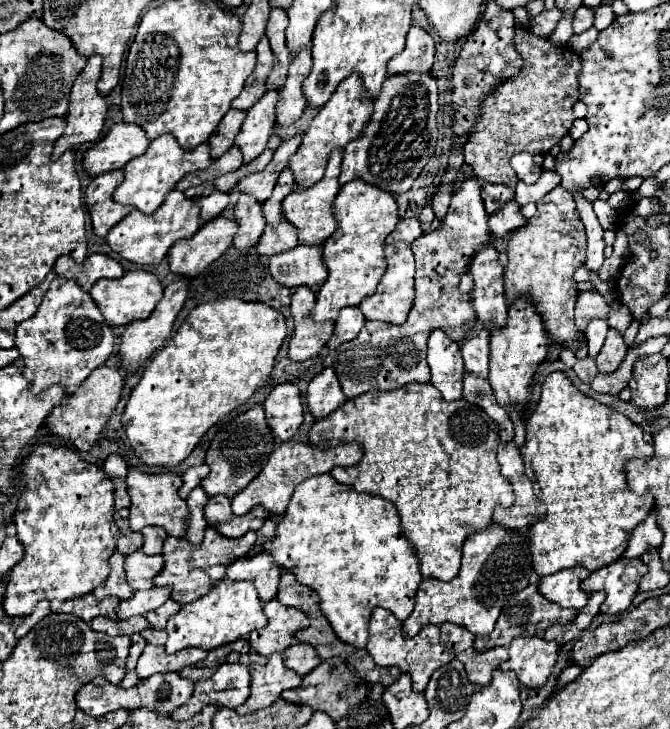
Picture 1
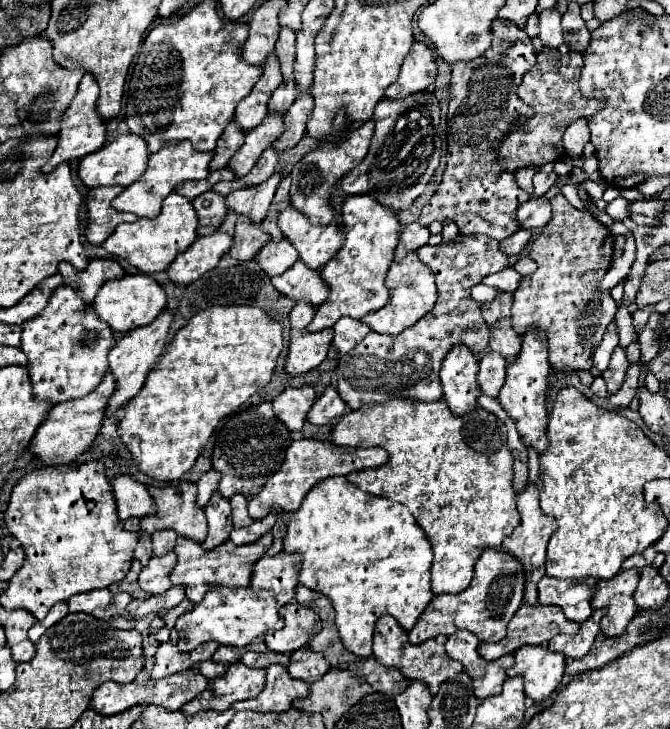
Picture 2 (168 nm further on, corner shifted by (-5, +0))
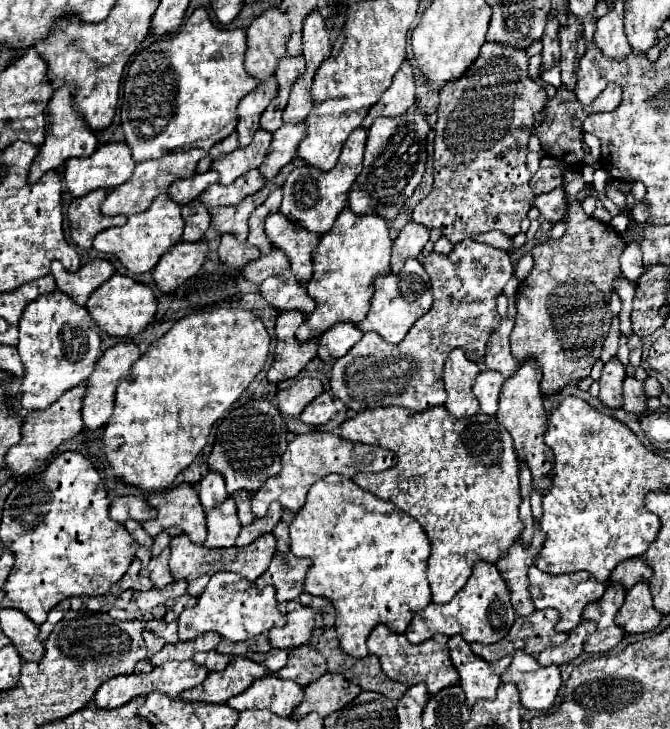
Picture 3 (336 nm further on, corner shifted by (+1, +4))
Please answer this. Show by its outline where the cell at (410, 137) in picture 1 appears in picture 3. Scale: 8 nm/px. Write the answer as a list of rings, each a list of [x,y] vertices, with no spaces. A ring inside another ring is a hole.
[[[413,110],[415,116],[397,116],[397,118],[379,118],[369,130],[363,172],[353,184],[349,194],[349,210],[355,214],[377,214],[383,220],[393,220],[405,200],[413,194],[415,186],[425,174],[427,162],[427,132],[429,124],[421,110]]]

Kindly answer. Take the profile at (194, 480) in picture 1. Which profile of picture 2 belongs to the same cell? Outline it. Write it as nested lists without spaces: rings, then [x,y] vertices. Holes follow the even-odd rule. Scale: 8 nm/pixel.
[[[215,468],[207,470],[205,474],[201,474],[201,478],[195,482],[197,484],[197,504],[203,508],[209,502],[209,496],[217,490],[217,482],[219,482],[219,472]]]

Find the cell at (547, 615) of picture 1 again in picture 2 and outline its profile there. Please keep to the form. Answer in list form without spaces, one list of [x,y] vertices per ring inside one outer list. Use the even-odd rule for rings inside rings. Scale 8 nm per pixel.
[[[523,602],[521,608],[513,614],[513,620],[509,622],[507,626],[507,636],[499,642],[481,642],[479,644],[479,654],[485,658],[485,660],[495,660],[503,654],[509,654],[509,652],[515,652],[519,646],[523,644],[547,644],[555,634],[577,634],[579,632],[579,626],[577,622],[573,620],[567,620],[565,614],[561,612],[561,608],[557,606],[541,606],[541,604],[527,604]]]

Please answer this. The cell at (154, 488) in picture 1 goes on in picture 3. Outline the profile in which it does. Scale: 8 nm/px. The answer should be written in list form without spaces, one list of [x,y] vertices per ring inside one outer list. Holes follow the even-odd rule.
[[[183,482],[171,490],[153,492],[149,494],[147,502],[159,512],[155,520],[147,520],[141,524],[149,536],[157,536],[171,526],[179,526],[191,538],[191,542],[205,542],[205,510],[199,502],[195,486]]]

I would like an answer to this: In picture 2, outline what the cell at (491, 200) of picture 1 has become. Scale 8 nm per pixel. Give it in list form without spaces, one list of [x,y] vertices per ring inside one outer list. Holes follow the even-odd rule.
[[[495,18],[491,26],[491,36],[493,36],[491,48],[481,58],[451,64],[451,88],[449,88],[451,96],[447,110],[447,130],[449,130],[447,166],[437,192],[433,194],[429,204],[421,210],[419,222],[429,226],[433,220],[443,222],[445,218],[451,218],[459,226],[461,234],[487,234],[501,242],[519,230],[515,210],[519,204],[529,200],[529,194],[517,186],[513,174],[501,172],[497,156],[493,156],[493,144],[501,140],[501,136],[509,130],[511,120],[517,118],[525,120],[533,114],[533,110],[525,106],[525,102],[517,100],[517,86],[521,84],[523,74],[535,66],[535,50],[531,46],[531,38],[509,20]]]

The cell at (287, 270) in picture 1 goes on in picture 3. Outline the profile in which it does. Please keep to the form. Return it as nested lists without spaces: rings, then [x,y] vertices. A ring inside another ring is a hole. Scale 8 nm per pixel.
[[[291,274],[267,278],[259,286],[259,292],[279,312],[299,310],[301,314],[309,316],[315,310],[315,300],[307,296],[305,284],[299,284]]]

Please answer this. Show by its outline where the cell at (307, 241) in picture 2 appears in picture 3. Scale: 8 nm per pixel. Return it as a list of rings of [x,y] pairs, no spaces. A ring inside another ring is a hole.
[[[279,212],[265,220],[265,234],[287,256],[293,276],[301,284],[309,282],[313,276],[313,250],[319,244],[319,236],[299,228]]]

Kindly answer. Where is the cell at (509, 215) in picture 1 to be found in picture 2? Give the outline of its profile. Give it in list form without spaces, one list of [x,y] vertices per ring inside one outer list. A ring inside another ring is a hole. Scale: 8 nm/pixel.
[[[531,198],[517,208],[519,228],[527,228],[527,230],[543,228],[549,222],[549,218],[551,218],[549,202],[541,198]]]

